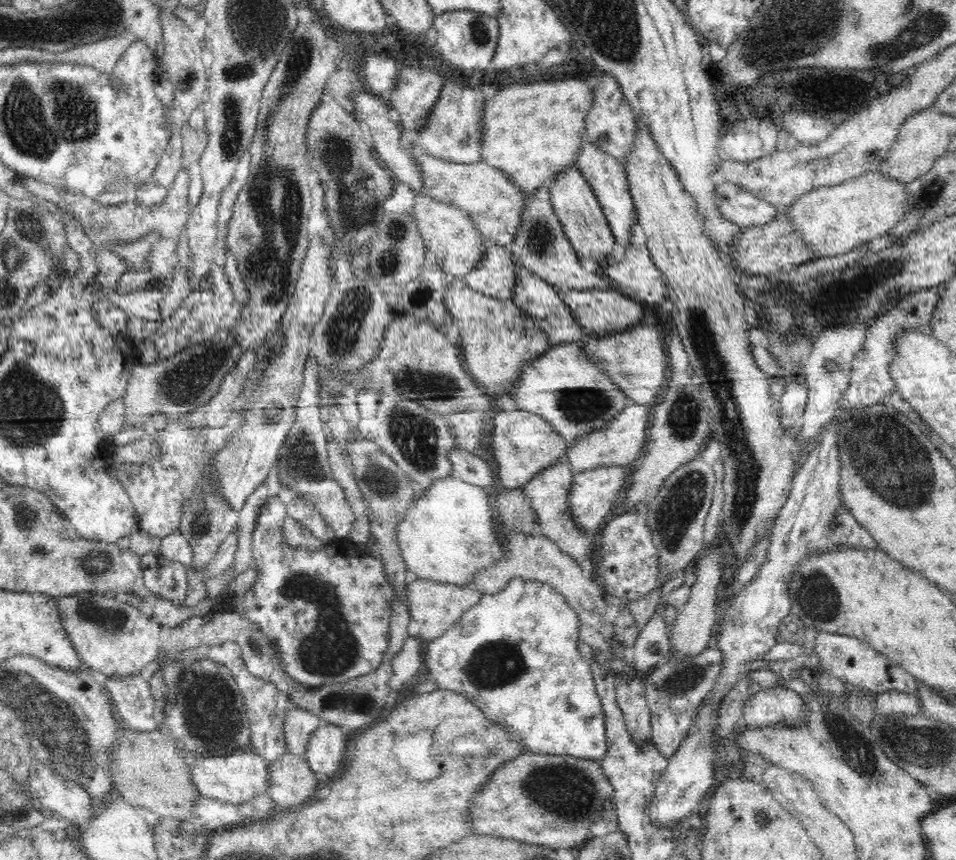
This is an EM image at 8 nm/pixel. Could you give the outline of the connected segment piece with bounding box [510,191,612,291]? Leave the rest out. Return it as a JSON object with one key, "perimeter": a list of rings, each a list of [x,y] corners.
{"perimeter":[[[550,192],[528,193],[520,218],[519,232],[515,242],[510,247],[510,252],[518,264],[530,270],[538,278],[545,280],[546,283],[550,284],[550,287],[572,289],[574,291],[607,290],[612,287],[604,277],[582,268],[572,243],[566,237],[563,226],[552,208]]]}

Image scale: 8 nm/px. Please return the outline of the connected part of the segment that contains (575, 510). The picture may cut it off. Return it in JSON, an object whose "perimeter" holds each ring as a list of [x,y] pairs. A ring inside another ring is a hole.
{"perimeter":[[[605,466],[577,472],[572,478],[572,488],[568,492],[570,513],[578,527],[597,536],[614,514],[623,498],[624,486],[632,474],[631,466]]]}

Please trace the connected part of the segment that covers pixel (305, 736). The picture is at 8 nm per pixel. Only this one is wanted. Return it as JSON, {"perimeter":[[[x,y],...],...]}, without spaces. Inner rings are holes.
{"perimeter":[[[300,708],[290,710],[287,713],[284,733],[290,753],[304,755],[308,749],[312,734],[326,724],[316,714],[304,711]]]}

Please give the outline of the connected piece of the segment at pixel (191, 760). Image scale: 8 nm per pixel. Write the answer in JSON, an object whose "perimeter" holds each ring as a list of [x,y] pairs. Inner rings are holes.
{"perimeter":[[[249,749],[232,753],[230,756],[186,756],[193,782],[201,794],[209,799],[234,805],[244,804],[256,796],[267,794],[272,786],[269,764],[260,755]]]}

